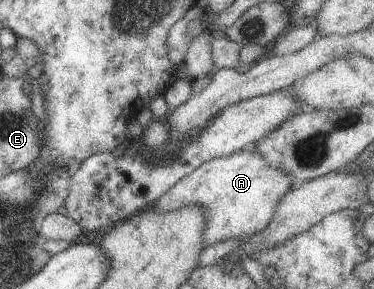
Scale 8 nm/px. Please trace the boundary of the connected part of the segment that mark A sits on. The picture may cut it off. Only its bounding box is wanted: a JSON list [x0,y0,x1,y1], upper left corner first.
[153,149,299,246]

